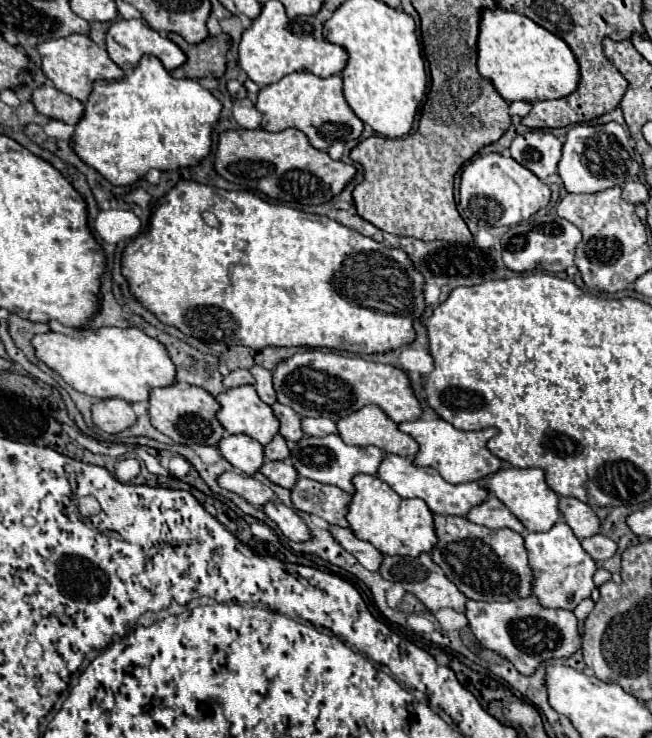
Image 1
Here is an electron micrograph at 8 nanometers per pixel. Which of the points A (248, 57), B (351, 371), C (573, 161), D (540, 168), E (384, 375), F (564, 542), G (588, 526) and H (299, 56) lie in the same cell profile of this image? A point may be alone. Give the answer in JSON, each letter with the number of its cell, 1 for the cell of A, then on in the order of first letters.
{"A":1,"B":2,"C":3,"D":4,"E":2,"F":5,"G":6,"H":1}

